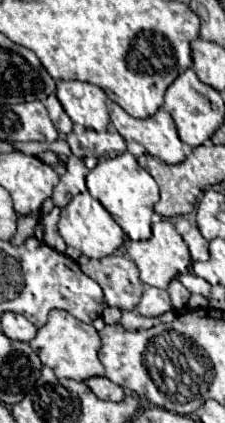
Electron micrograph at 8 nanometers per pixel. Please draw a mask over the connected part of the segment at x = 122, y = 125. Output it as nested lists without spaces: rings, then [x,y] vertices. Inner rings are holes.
[[[107,99],[107,109],[111,123],[115,125],[115,129],[123,139],[141,143],[151,155],[171,165],[181,163],[185,159],[183,143],[177,135],[171,115],[165,109],[159,109],[155,115],[147,119],[135,119],[127,115],[117,103],[109,99]]]

